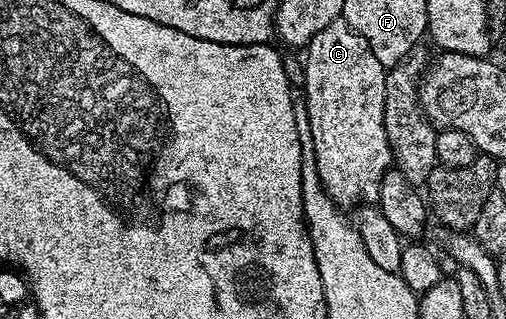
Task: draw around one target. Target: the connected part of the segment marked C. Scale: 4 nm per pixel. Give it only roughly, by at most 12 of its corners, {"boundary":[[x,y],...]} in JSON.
{"boundary":[[340,19],[303,97],[325,194],[376,202],[393,161],[387,71]]}

